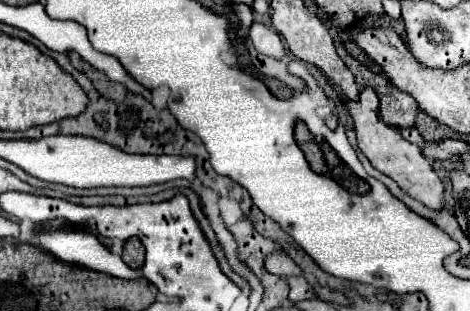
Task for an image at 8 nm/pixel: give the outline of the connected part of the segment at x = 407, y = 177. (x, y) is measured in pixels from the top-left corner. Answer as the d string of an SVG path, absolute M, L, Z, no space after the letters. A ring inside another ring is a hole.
M364 87L356 101L350 101L350 99L342 97L342 103L346 105L348 113L354 119L354 129L356 129L356 135L358 135L358 147L370 159L370 163L380 173L392 177L406 193L410 193L410 197L418 199L420 203L424 203L430 209L442 209L442 205L444 205L444 187L442 187L440 177L432 171L430 161L422 155L418 145L406 141L396 127L386 125L382 121L380 111L378 111L376 91L372 87Z

